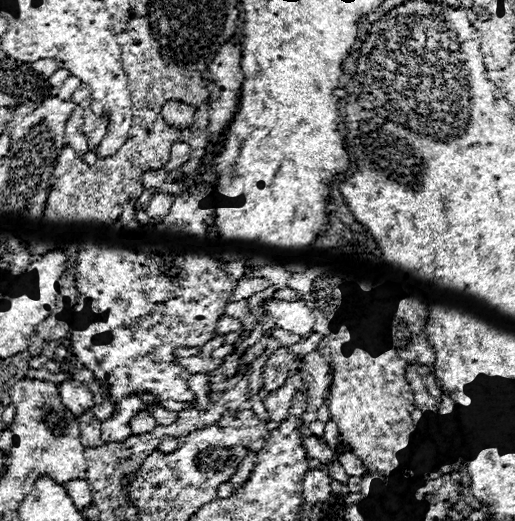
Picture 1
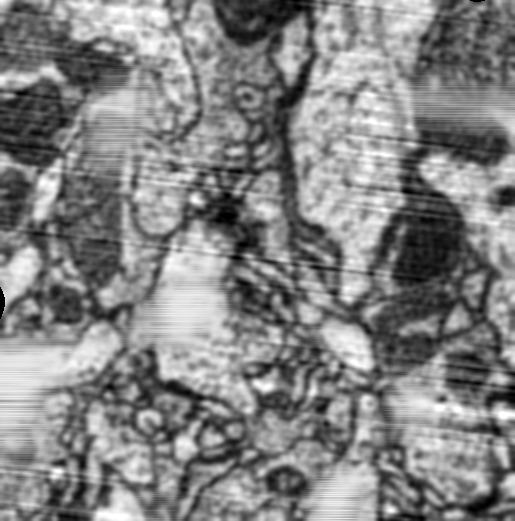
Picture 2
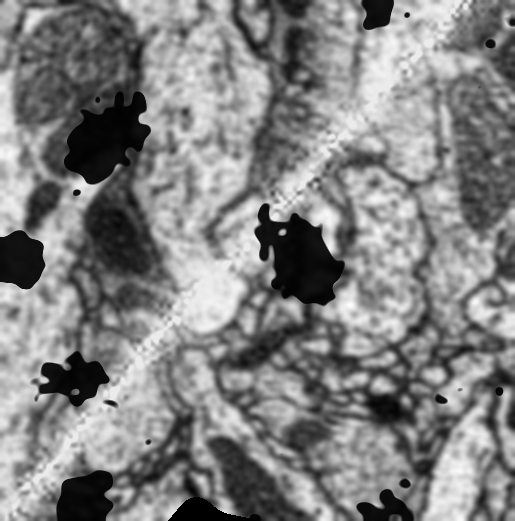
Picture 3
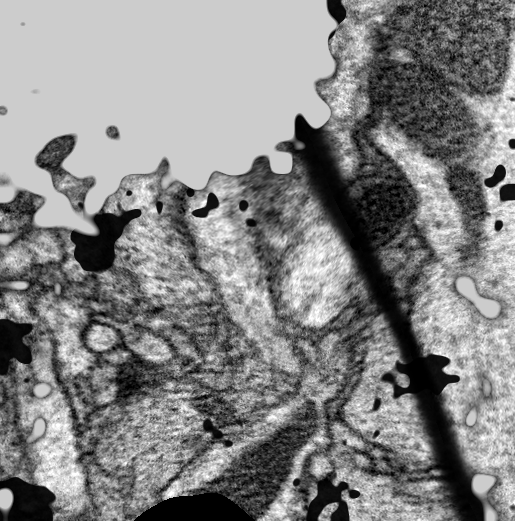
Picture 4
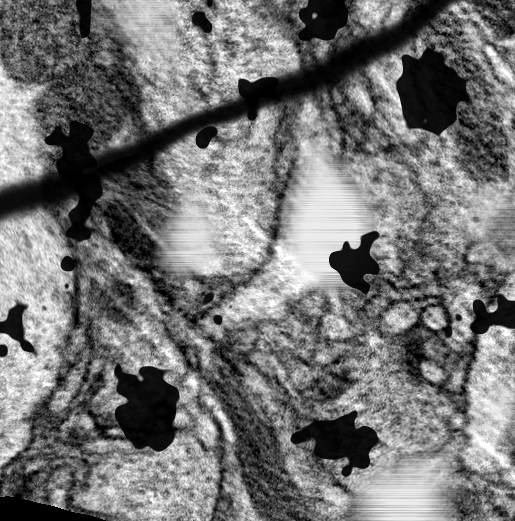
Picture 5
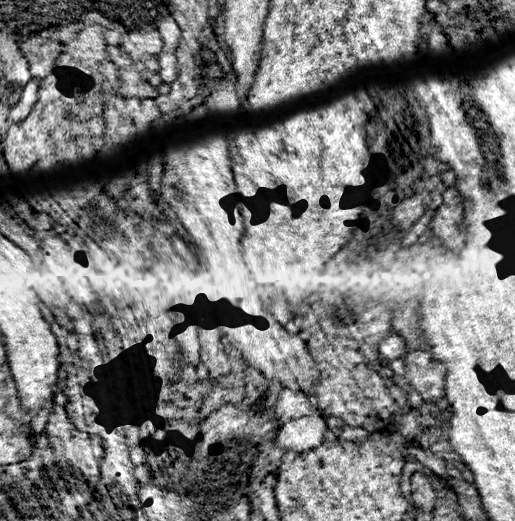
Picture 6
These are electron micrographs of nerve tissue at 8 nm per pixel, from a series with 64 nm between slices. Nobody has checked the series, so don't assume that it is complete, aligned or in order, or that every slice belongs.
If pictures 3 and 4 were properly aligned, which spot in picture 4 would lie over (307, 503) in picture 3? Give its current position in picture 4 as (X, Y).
(211, 471)

